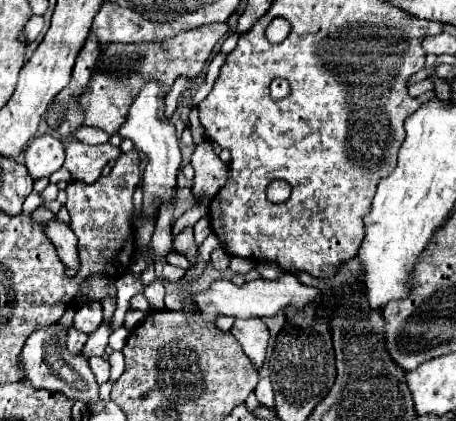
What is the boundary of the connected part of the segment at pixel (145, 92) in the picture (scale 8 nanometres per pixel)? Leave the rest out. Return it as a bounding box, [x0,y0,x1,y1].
[116,80,182,214]

